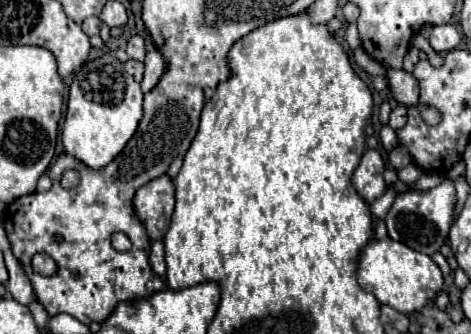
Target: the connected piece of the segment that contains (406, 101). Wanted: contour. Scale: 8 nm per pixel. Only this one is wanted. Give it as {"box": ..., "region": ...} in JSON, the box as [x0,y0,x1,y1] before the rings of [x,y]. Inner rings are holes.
{"box":[387,70,419,108],"region":[[[387,70],[389,76],[389,88],[393,98],[407,108],[419,106],[419,86],[413,74],[407,74],[405,70]]]}

